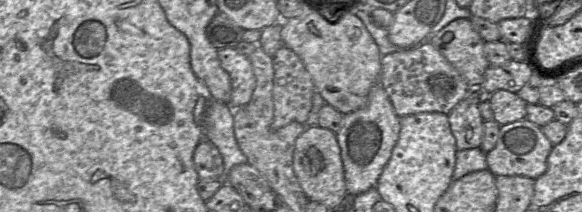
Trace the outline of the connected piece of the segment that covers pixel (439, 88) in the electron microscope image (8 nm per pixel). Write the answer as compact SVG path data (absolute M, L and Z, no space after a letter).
M429 41L383 55L379 83L399 117L421 112L449 114L472 89L458 70Z

